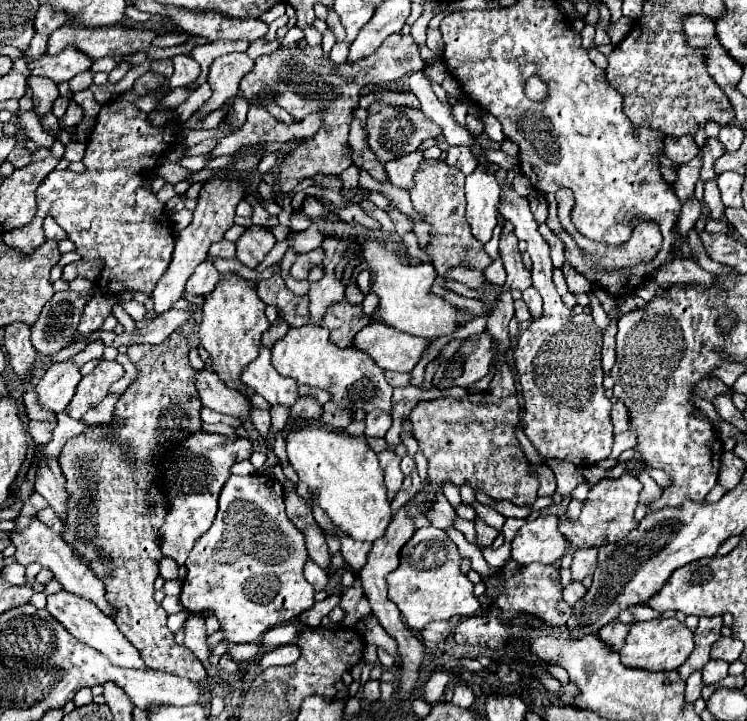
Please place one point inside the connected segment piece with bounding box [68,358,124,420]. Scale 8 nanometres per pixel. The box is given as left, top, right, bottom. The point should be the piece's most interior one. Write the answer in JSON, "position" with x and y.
{"position":[92,388]}

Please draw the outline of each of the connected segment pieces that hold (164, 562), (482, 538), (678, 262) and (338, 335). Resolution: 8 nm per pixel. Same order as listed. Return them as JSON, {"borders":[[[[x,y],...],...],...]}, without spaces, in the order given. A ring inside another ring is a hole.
{"borders":[[[[164,556],[158,566],[160,566],[160,576],[162,576],[164,580],[174,580],[174,578],[178,576],[178,564],[172,562],[170,558]]],[[[476,520],[476,532],[478,532],[478,544],[480,546],[492,546],[494,538],[500,534],[496,528],[484,524],[482,520]]],[[[672,256],[672,260],[668,260],[668,264],[660,266],[654,274],[652,280],[656,284],[686,284],[686,282],[698,282],[698,284],[706,284],[710,286],[714,282],[714,274],[706,272],[704,268],[698,266],[696,260],[688,258],[684,260],[684,256]]],[[[346,300],[328,306],[322,326],[330,330],[330,340],[338,346],[350,346],[354,334],[370,324],[370,316],[362,316],[360,306],[350,306]]]]}

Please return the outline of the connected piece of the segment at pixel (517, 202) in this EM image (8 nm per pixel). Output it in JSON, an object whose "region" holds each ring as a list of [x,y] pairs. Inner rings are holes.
{"region":[[[502,190],[502,204],[498,212],[514,224],[518,240],[528,242],[532,258],[532,284],[544,298],[544,312],[538,320],[518,336],[514,362],[518,382],[524,396],[524,432],[542,458],[562,458],[578,466],[590,466],[606,460],[612,452],[612,402],[604,394],[600,366],[602,328],[598,328],[590,314],[572,314],[562,302],[552,282],[550,248],[538,232],[538,224],[530,212],[528,200],[514,190]]]}

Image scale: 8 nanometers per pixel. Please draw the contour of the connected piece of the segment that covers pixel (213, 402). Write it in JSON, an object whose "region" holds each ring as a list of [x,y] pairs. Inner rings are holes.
{"region":[[[208,370],[198,372],[196,388],[204,406],[212,408],[214,412],[228,414],[234,420],[250,422],[252,402],[240,392],[226,388],[226,384],[214,372],[208,372]]]}

